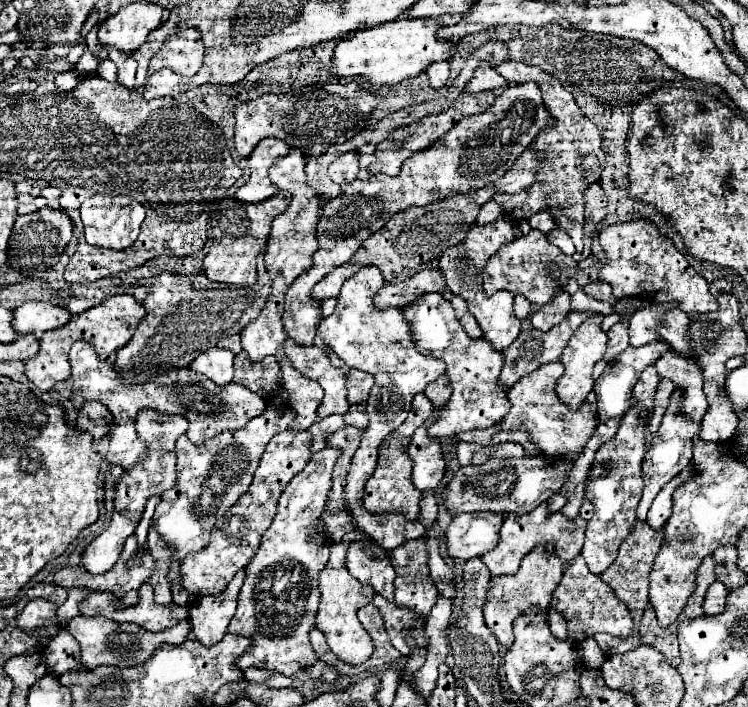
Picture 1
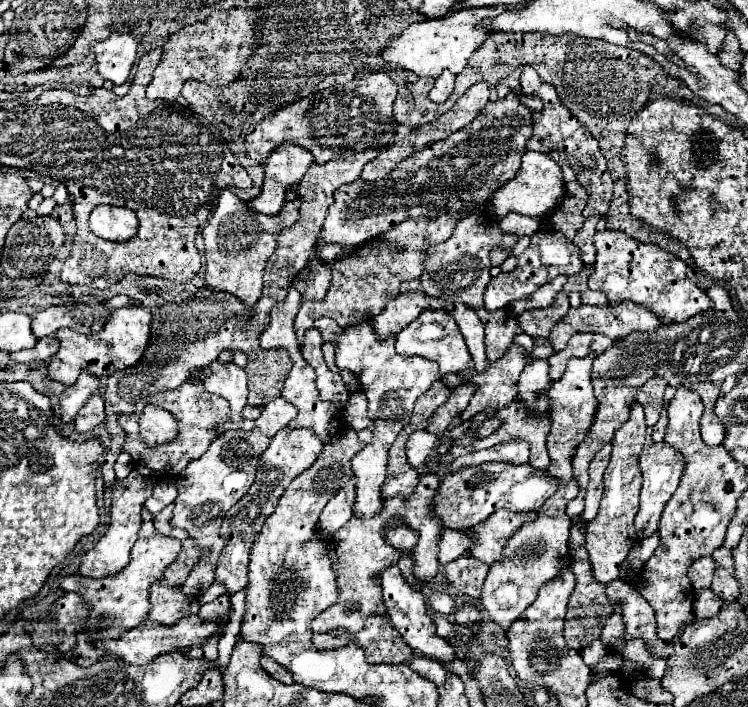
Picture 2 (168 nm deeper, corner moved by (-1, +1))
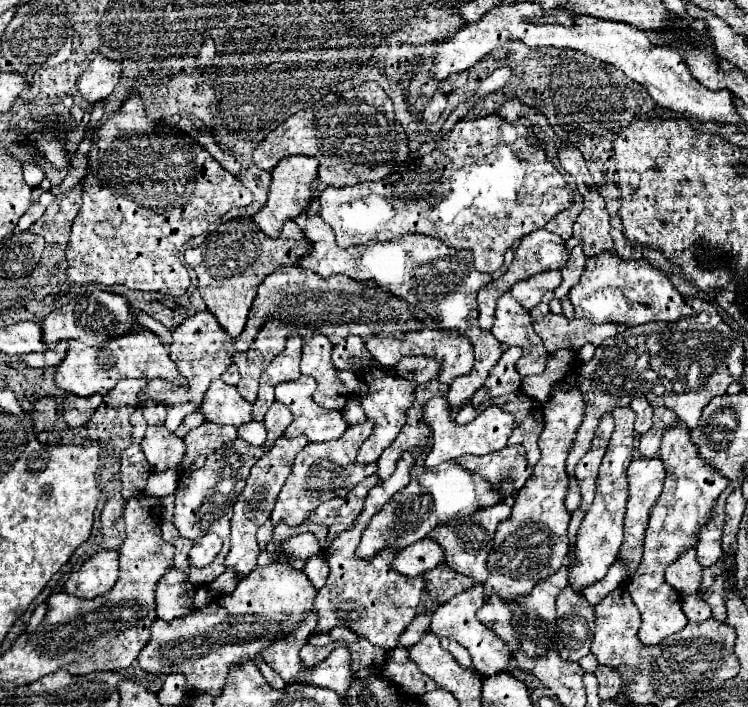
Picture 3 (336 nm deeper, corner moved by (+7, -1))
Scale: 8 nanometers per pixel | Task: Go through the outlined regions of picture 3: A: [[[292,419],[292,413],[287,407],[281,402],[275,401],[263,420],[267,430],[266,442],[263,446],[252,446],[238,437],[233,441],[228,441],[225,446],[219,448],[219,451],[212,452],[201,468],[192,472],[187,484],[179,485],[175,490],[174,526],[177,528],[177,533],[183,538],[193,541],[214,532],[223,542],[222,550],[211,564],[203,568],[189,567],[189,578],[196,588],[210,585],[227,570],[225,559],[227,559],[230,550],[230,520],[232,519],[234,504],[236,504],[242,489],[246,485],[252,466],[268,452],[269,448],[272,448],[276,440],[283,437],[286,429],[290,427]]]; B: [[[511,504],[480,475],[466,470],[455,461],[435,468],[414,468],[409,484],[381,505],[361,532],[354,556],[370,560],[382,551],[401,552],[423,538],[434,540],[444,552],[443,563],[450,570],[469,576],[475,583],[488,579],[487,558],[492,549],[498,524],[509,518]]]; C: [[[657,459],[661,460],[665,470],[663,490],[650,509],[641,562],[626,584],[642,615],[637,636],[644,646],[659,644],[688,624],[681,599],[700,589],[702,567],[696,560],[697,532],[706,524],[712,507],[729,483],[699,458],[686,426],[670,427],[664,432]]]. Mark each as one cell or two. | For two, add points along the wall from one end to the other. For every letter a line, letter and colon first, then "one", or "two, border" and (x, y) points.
A: one
B: two, border (506, 500), (478, 507), (468, 515), (455, 515), (445, 523), (438, 523), (427, 537)
C: two, border (694, 548), (685, 548), (663, 571), (665, 581), (682, 597)

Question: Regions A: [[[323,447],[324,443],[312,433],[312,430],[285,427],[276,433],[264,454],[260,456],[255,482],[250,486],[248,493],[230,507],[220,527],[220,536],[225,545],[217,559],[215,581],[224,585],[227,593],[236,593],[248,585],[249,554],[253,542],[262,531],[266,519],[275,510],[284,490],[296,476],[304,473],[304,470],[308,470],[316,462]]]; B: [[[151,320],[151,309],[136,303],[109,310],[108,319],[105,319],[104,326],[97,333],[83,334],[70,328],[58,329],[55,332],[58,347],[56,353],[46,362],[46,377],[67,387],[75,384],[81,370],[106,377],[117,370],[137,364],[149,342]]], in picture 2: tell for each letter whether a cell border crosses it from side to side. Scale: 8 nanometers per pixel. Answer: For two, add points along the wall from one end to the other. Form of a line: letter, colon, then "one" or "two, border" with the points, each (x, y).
A: one
B: one

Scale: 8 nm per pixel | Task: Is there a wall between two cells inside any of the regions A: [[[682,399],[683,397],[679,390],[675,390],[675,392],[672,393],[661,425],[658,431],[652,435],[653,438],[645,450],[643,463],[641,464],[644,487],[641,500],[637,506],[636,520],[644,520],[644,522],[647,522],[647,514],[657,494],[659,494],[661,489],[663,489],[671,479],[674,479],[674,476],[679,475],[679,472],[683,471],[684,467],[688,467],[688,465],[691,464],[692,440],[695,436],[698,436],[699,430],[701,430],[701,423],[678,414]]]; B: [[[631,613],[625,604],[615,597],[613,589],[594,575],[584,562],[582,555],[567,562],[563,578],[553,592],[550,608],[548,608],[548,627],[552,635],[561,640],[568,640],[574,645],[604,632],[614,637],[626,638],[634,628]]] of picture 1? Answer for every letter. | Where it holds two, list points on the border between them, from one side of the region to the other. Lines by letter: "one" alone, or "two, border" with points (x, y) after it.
A: one
B: two, border (550, 608), (554, 608), (563, 616), (566, 623), (566, 637), (568, 639)

